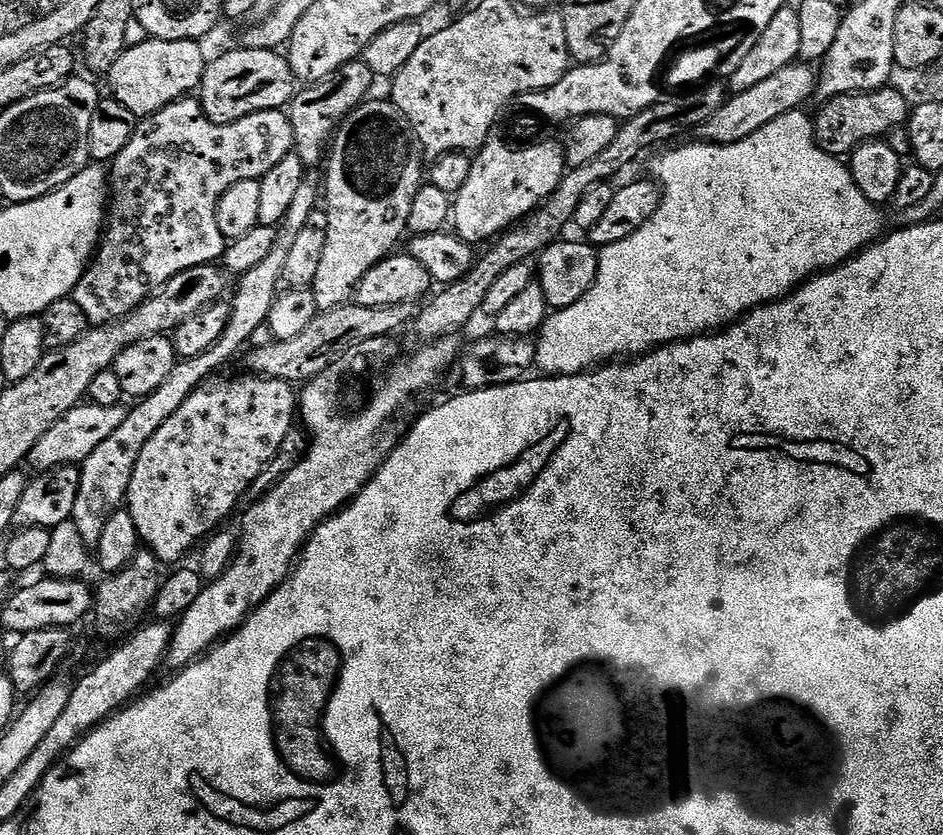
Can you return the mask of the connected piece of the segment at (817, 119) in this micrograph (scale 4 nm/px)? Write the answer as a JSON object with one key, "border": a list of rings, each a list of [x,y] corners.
{"border":[[[885,86],[872,92],[851,92],[836,96],[833,100],[823,101],[819,105],[820,113],[814,116],[816,144],[832,156],[847,157],[859,144],[868,140],[887,137],[894,127],[907,125],[910,115],[910,103],[898,90]]]}

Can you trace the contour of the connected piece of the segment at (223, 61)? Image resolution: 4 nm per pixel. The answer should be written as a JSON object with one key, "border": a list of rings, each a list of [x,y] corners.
{"border":[[[237,46],[233,52],[222,53],[213,64],[211,61],[205,67],[204,77],[198,89],[198,99],[204,108],[205,116],[219,124],[229,124],[262,110],[287,109],[297,91],[298,81],[288,64],[287,55],[273,49],[248,49]]]}

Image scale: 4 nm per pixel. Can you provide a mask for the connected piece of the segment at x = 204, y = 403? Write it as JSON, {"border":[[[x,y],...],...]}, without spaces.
{"border":[[[247,375],[236,376],[233,380],[213,378],[197,388],[173,416],[162,422],[154,438],[150,438],[150,442],[142,446],[142,454],[138,454],[128,487],[126,511],[134,518],[143,547],[153,552],[161,565],[180,562],[175,560],[182,559],[220,526],[218,524],[235,510],[240,496],[248,496],[254,478],[258,478],[274,454],[278,454],[282,441],[294,426],[298,416],[297,389],[285,380]]]}

